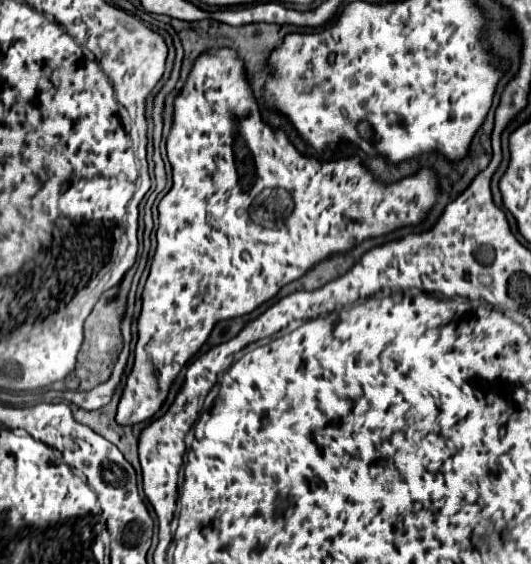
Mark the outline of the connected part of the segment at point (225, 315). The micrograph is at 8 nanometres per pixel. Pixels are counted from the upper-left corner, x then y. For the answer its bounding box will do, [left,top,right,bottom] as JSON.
[115,49,439,425]

